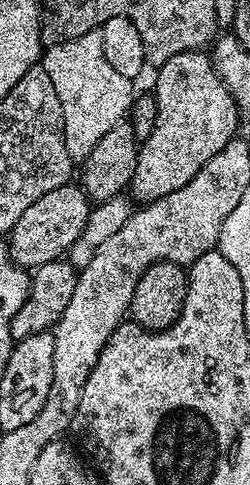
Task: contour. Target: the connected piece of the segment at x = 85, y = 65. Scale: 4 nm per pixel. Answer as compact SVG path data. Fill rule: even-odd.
M100 30L84 32L81 36L74 34L70 42L58 42L44 48L42 66L46 74L50 74L54 94L58 94L62 106L66 150L73 162L83 162L90 150L98 146L98 138L129 115L134 99L133 81L118 74L106 60Z

